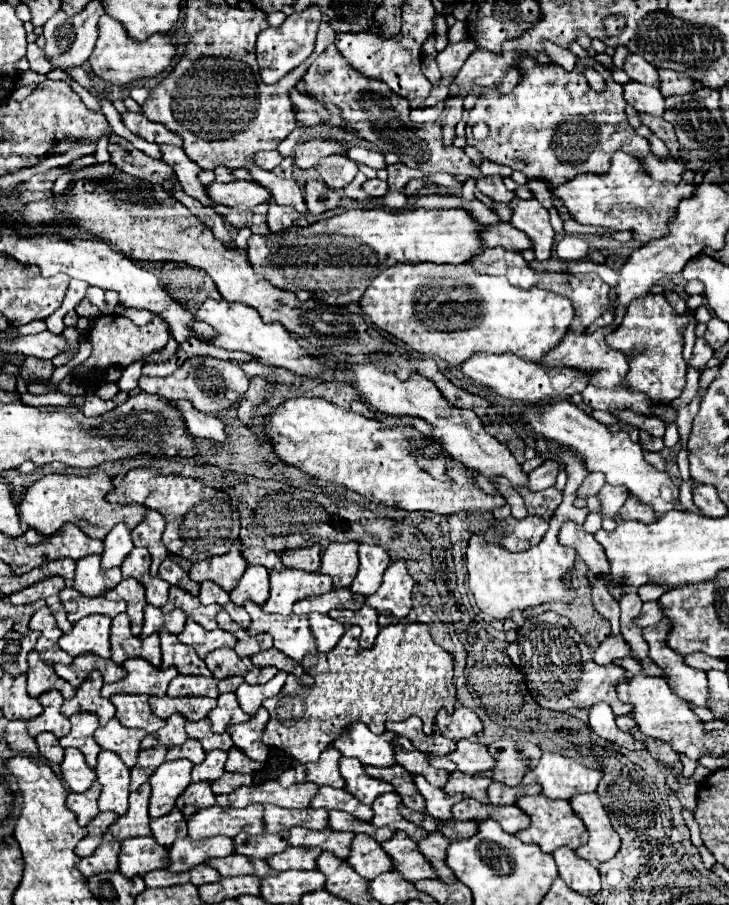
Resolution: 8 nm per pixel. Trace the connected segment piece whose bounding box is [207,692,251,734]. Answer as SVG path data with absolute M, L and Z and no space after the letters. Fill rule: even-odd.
M233 692L221 694L217 698L217 708L209 712L207 716L211 720L211 730L221 734L229 724L239 724L239 722L247 722L251 716L245 714L237 702L237 696Z

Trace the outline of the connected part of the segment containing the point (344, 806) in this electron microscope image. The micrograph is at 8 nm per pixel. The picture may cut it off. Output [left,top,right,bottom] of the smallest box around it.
[311,786,373,822]

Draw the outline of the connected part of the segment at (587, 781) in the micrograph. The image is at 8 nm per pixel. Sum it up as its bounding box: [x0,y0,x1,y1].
[533,752,601,800]

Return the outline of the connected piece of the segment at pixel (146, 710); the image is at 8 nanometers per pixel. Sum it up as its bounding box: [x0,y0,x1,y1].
[111,694,165,734]

